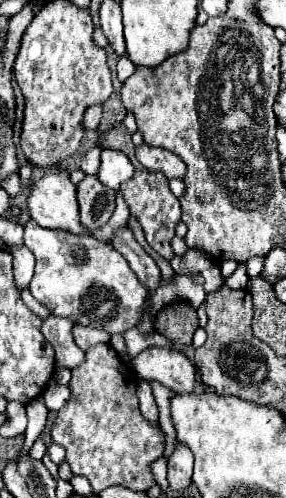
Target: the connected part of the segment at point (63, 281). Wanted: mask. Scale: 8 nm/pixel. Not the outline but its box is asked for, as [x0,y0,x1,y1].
[24,221,206,333]

